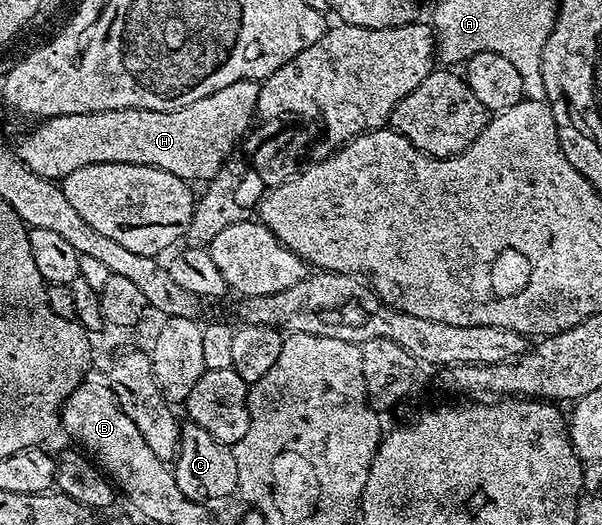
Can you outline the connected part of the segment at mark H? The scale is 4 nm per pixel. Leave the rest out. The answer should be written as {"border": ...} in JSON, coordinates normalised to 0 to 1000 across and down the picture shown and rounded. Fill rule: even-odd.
{"border":[[[402,152],[296,211],[198,208],[83,223],[35,265],[30,297],[50,326],[90,347],[146,314],[216,310],[282,326],[282,333],[296,333],[314,349],[344,349],[387,297],[385,282],[422,230],[430,171],[427,156]]]}

